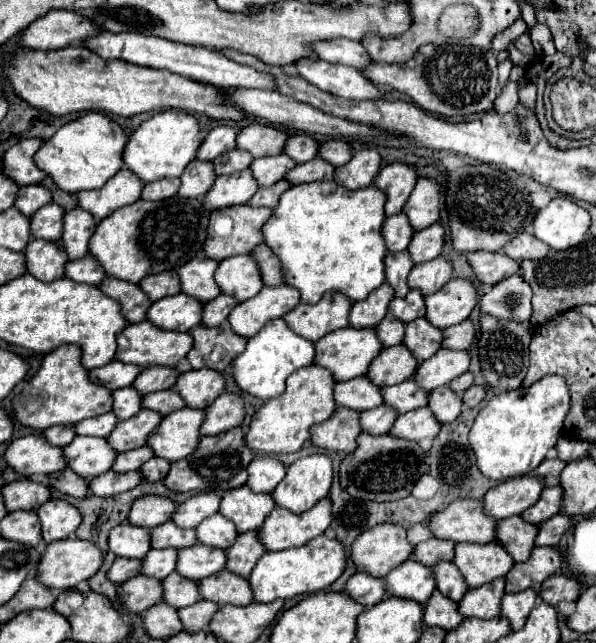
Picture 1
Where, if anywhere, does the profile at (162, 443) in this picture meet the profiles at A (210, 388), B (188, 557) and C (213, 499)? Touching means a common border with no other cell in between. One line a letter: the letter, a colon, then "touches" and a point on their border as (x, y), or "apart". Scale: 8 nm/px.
A: touches (194, 408)
B: apart
C: apart

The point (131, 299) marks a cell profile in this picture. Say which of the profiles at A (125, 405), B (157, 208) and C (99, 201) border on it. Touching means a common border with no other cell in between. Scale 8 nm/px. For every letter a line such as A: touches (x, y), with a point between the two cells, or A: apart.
A: apart
B: touches (122, 279)
C: apart

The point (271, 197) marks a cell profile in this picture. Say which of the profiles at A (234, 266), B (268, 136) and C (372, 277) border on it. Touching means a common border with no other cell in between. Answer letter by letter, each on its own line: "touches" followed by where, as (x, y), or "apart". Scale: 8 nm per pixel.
A: apart
B: apart
C: touches (280, 195)

